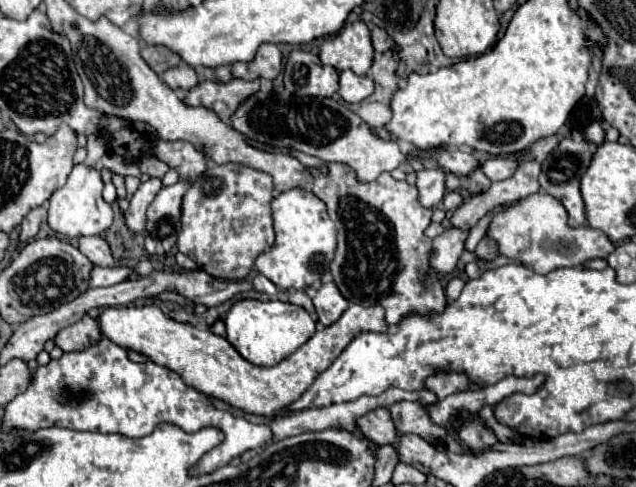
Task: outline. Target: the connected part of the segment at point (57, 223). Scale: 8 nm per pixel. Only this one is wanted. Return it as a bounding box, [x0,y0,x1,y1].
[48,164,112,238]

